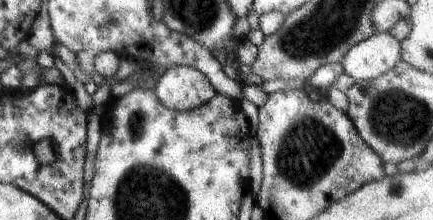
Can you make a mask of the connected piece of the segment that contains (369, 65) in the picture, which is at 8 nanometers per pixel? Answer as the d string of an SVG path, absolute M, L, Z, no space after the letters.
M389 31L377 32L352 46L341 64L355 82L368 82L388 74L400 62L401 44Z

